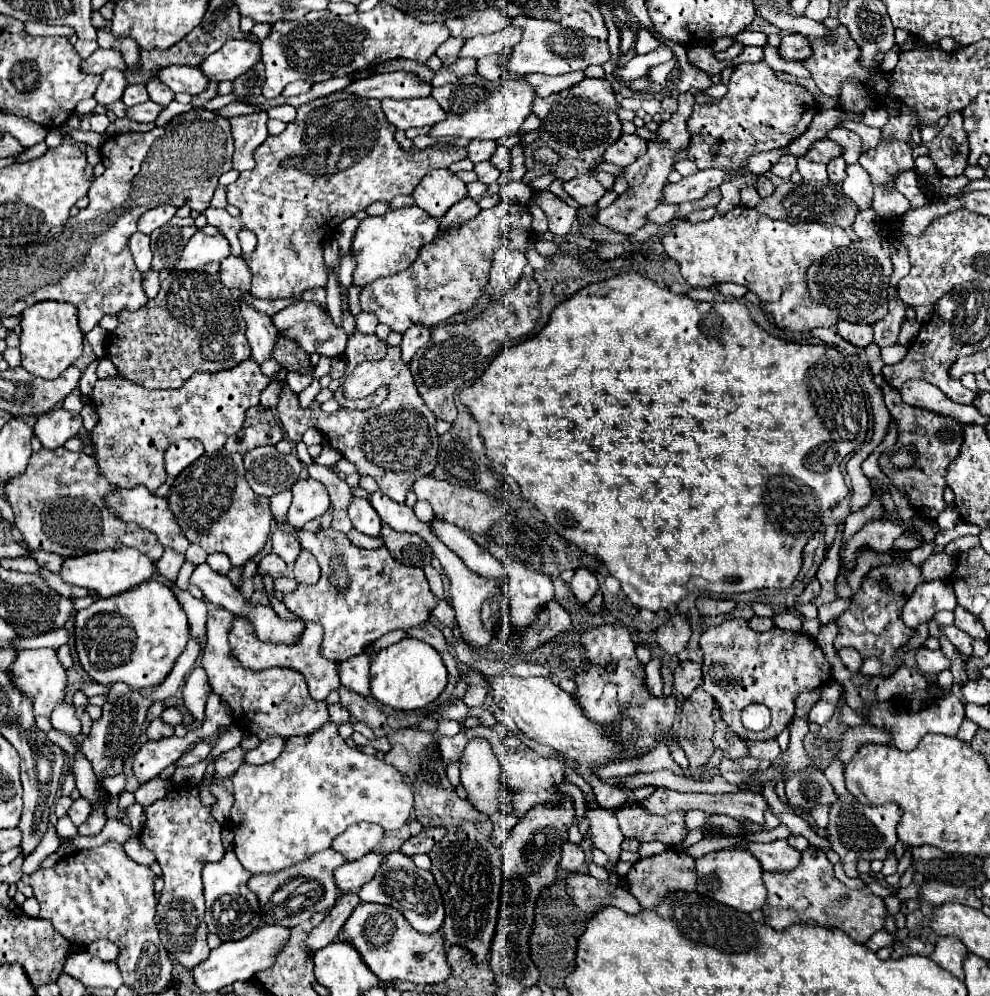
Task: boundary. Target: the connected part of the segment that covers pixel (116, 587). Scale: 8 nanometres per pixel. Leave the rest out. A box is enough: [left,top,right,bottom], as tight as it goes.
[60,548,156,598]

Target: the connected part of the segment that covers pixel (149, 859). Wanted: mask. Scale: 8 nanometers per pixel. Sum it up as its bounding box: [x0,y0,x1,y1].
[124,838,156,864]

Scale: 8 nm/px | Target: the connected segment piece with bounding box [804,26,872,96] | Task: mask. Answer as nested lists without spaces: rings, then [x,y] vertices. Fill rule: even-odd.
[[[846,26],[834,30],[830,40],[810,38],[814,54],[804,60],[804,66],[812,72],[814,82],[826,96],[838,96],[840,84],[846,78],[866,82],[872,74],[860,66],[860,50],[848,36]]]

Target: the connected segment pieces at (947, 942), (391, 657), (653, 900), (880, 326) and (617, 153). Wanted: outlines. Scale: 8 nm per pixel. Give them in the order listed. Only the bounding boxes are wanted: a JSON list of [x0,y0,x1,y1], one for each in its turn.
[[930,936,968,980],[370,638,448,710],[624,848,696,910],[874,286,908,348],[604,134,648,166]]

